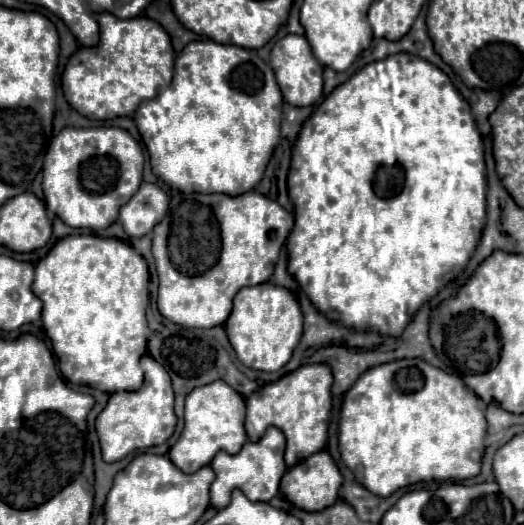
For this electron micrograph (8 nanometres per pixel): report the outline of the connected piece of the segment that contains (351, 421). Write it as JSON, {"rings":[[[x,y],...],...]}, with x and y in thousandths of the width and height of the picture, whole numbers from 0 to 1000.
{"rings":[[[771,682],[714,697],[676,728],[676,735],[656,750],[645,819],[656,884],[676,899],[679,914],[695,930],[737,949],[794,918],[889,914],[908,907],[924,869],[927,796],[916,781],[912,754],[882,728],[878,716],[855,712],[802,682]]]}

